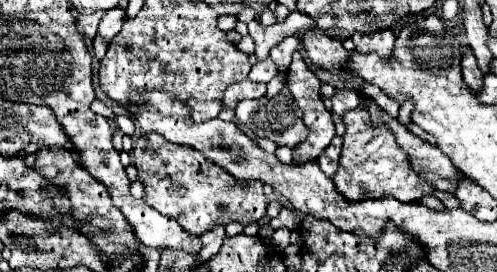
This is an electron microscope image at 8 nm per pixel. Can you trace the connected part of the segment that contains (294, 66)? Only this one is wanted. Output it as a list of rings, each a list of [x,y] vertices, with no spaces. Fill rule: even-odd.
[[[298,50],[292,54],[292,64],[290,64],[288,72],[286,72],[286,84],[288,84],[288,90],[290,90],[292,98],[294,98],[294,102],[298,104],[298,108],[300,108],[302,114],[304,114],[304,116],[302,116],[304,124],[310,128],[308,138],[294,148],[294,162],[300,164],[300,162],[306,162],[306,160],[316,160],[316,158],[322,154],[322,150],[330,144],[330,140],[336,136],[336,128],[334,128],[334,122],[332,122],[332,114],[324,108],[324,100],[322,100],[322,96],[320,96],[320,86],[322,86],[322,82],[320,82],[320,80],[316,78],[316,74],[306,66],[306,62],[304,62],[304,58],[302,58],[302,54],[300,54]]]

